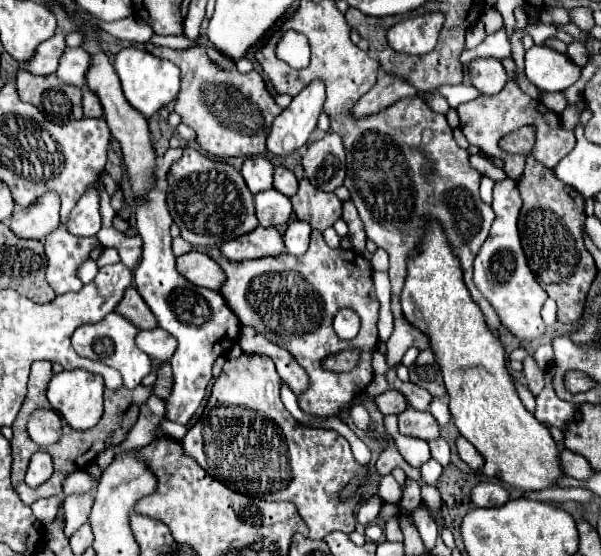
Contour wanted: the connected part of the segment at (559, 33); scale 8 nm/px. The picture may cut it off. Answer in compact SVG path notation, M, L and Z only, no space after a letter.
M538 21L537 24L528 24L525 28L525 33L531 35L537 45L543 44L548 38L560 38L560 40L564 40L566 44L570 44L570 42L580 42L578 38L570 36L568 32L564 32L553 25L546 25L541 21Z

